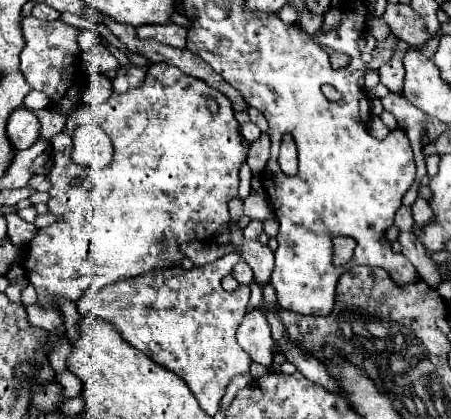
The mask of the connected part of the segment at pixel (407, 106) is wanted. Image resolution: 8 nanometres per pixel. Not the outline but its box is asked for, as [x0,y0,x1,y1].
[380,93,428,206]

